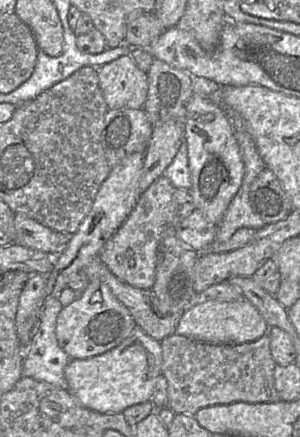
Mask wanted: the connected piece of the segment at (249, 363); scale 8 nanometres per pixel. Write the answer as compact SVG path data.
M268 332L256 341L238 345L213 345L177 334L164 338L160 343L162 375L168 384L168 408L175 414L195 416L198 410L202 408L235 402L266 403L280 401L274 387L273 374L276 363L271 356Z

